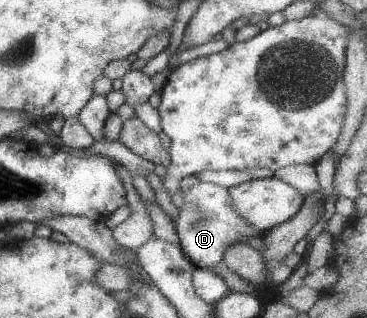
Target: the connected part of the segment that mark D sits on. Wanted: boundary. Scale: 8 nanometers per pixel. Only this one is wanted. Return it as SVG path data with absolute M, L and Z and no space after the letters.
M200 182L181 194L184 198L178 219L174 221L180 238L182 251L193 261L196 267L212 270L215 264L224 259L226 247L232 243L246 243L246 239L262 236L238 211L232 207L230 190L212 182Z

